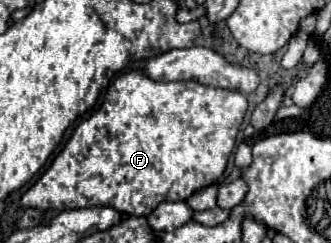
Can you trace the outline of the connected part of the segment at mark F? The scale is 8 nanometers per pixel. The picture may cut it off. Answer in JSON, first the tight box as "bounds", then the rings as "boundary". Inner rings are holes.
{"bounds":[21,69,247,217],"boundary":[[[131,69],[127,73],[121,73],[119,77],[115,77],[115,81],[109,85],[109,91],[105,95],[103,105],[85,121],[81,121],[69,143],[63,147],[63,151],[55,157],[55,161],[51,163],[51,167],[41,175],[41,179],[23,195],[21,205],[25,207],[35,207],[35,209],[57,209],[57,211],[67,211],[67,209],[83,209],[83,207],[101,207],[101,205],[109,205],[113,209],[117,209],[119,213],[125,215],[143,215],[147,217],[161,201],[185,201],[187,197],[191,197],[195,191],[209,187],[213,183],[217,183],[227,167],[229,155],[235,147],[235,137],[239,131],[239,125],[243,121],[243,115],[247,111],[247,99],[243,97],[243,93],[233,91],[233,89],[213,89],[207,85],[201,85],[199,81],[153,81],[149,79],[141,69]]]}

